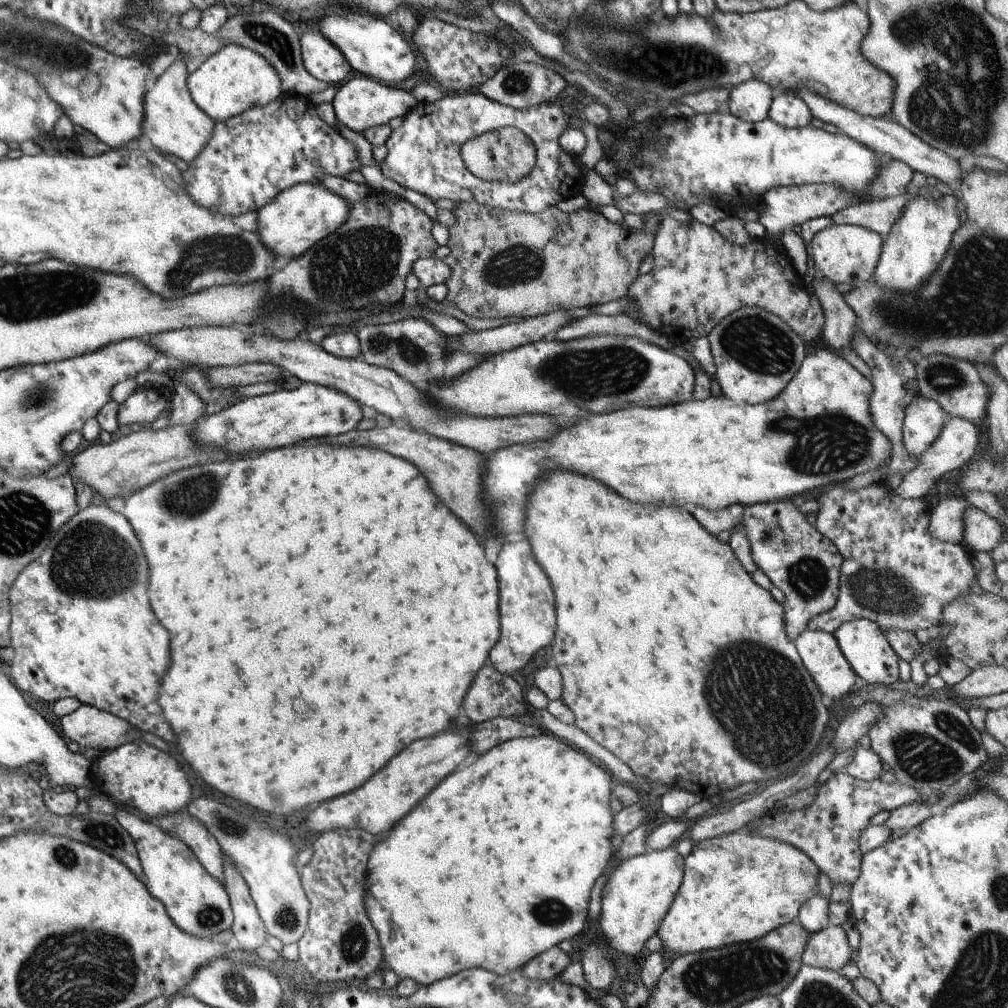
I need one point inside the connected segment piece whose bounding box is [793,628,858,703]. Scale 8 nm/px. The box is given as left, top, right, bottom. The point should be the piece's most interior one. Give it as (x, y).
(820, 655)

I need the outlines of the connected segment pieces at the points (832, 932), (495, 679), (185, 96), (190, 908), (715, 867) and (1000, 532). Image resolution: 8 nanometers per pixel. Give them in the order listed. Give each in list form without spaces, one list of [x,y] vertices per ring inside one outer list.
[[[828,925],[809,936],[800,961],[803,965],[838,972],[851,962],[850,952],[845,931],[840,925]]]
[[[483,666],[463,697],[461,711],[473,723],[495,717],[531,720],[523,704],[521,688],[509,675]]]
[[[181,54],[160,74],[149,82],[143,95],[143,118],[140,132],[147,142],[160,153],[173,154],[186,161],[195,158],[211,136],[214,122],[193,102],[186,78],[188,73]]]
[[[117,811],[116,821],[132,838],[145,876],[145,886],[151,896],[164,904],[171,920],[187,934],[211,938],[230,928],[232,910],[224,883],[212,877],[197,860],[191,849],[177,837],[161,831],[131,813]]]
[[[743,827],[729,834],[725,833],[715,838],[693,843],[689,854],[683,859],[682,881],[671,901],[668,911],[660,922],[659,928],[656,930],[657,936],[661,939],[662,947],[668,948],[673,954],[696,953],[697,951],[716,949],[732,944],[750,943],[765,936],[769,931],[775,930],[778,926],[795,920],[799,907],[817,894],[817,876],[819,876],[819,871],[815,863],[798,848],[778,840],[770,839],[769,837],[758,835],[757,833],[750,833]]]
[[[967,502],[962,512],[962,544],[969,550],[988,553],[1005,540],[1003,526]]]

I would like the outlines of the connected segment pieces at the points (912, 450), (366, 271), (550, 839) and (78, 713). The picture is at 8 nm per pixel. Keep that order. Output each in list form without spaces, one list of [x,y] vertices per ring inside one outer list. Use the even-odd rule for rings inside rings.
[[[920,394],[905,407],[902,443],[912,457],[918,457],[939,436],[944,413],[939,403]]]
[[[373,190],[359,199],[348,212],[347,218],[331,234],[319,239],[297,258],[287,262],[284,268],[268,278],[270,302],[264,307],[257,322],[249,325],[251,331],[271,335],[278,339],[290,339],[309,330],[306,316],[311,311],[339,312],[348,308],[358,309],[371,303],[382,306],[382,310],[401,300],[405,276],[414,260],[431,257],[438,247],[431,237],[432,221],[419,209],[393,193]],[[281,293],[291,293],[296,298],[293,311],[285,309],[276,298]]]
[[[543,732],[542,735],[537,735],[536,737],[515,737],[498,745],[495,745],[493,748],[490,748],[487,752],[483,753],[483,758],[477,758],[473,764],[469,764],[467,768],[463,768],[461,772],[453,772],[449,774],[445,780],[441,780],[437,784],[437,788],[433,788],[427,796],[423,797],[423,800],[419,801],[419,804],[405,816],[401,818],[399,822],[396,822],[395,826],[391,828],[385,834],[384,839],[375,843],[371,854],[369,855],[368,861],[366,862],[366,879],[364,882],[363,889],[363,902],[364,909],[367,911],[367,916],[373,924],[373,928],[377,930],[377,936],[379,939],[379,944],[382,948],[382,960],[384,960],[386,969],[393,971],[400,979],[411,979],[416,983],[419,983],[420,986],[427,986],[435,981],[447,978],[447,976],[453,976],[465,968],[483,968],[487,972],[493,972],[493,974],[507,974],[511,970],[521,968],[526,962],[529,962],[534,956],[541,954],[543,951],[549,950],[552,946],[555,946],[561,940],[569,940],[573,938],[575,934],[581,932],[581,928],[585,926],[585,919],[587,918],[587,904],[589,904],[589,890],[595,880],[601,876],[607,866],[610,866],[613,860],[613,855],[615,851],[611,849],[611,836],[613,835],[612,827],[612,816],[611,810],[609,809],[609,798],[612,796],[612,785],[611,785],[611,773],[602,765],[597,765],[593,759],[587,758],[585,752],[582,752],[580,749],[574,747],[572,744],[564,744],[559,742],[556,736],[549,734],[548,732]]]
[[[79,705],[71,714],[59,718],[61,734],[79,747],[94,753],[117,748],[141,740],[139,729],[111,713],[87,705]]]

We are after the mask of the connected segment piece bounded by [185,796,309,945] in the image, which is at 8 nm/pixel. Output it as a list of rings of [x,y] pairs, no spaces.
[[[204,796],[192,798],[187,803],[185,812],[205,826],[218,842],[222,854],[227,855],[232,865],[239,870],[266,932],[283,945],[296,943],[307,926],[309,903],[295,863],[297,849],[291,840],[279,832],[271,832],[269,828],[259,826],[249,816],[243,816],[237,810],[231,810],[221,802]]]

